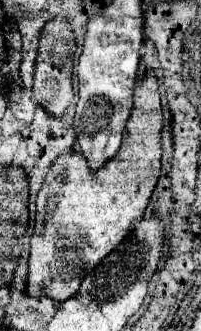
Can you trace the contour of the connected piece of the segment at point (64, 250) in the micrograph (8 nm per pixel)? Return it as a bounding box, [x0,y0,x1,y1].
[27,71,163,303]

